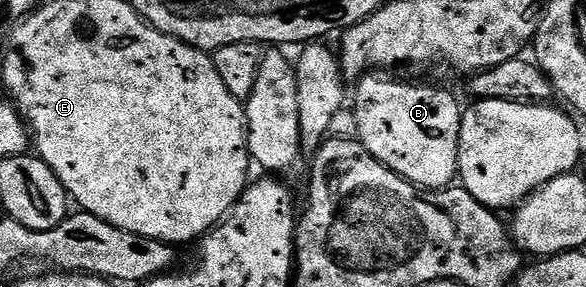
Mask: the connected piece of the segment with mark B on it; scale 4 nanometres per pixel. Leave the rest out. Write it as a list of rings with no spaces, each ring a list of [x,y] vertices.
[[[380,75],[359,78],[354,112],[358,119],[356,137],[375,161],[394,170],[424,191],[449,188],[457,180],[460,164],[460,118],[462,105],[448,89],[403,85],[383,81]]]

